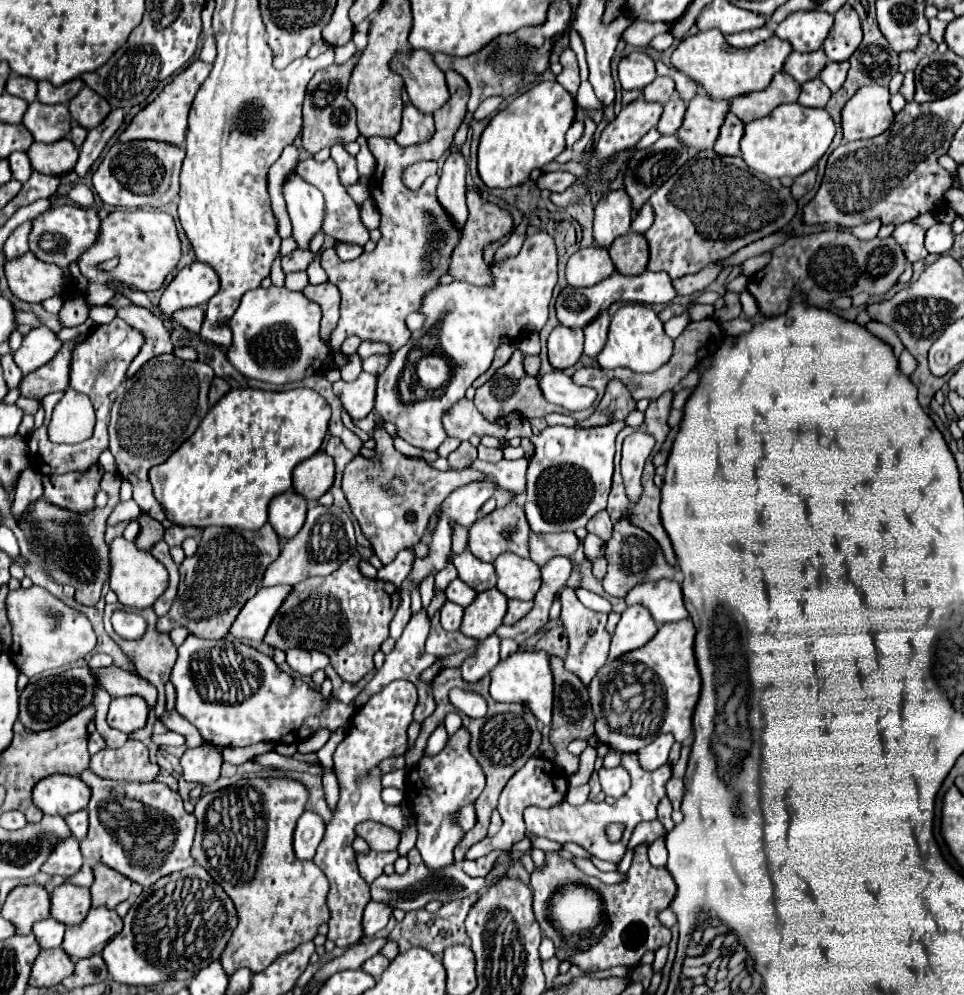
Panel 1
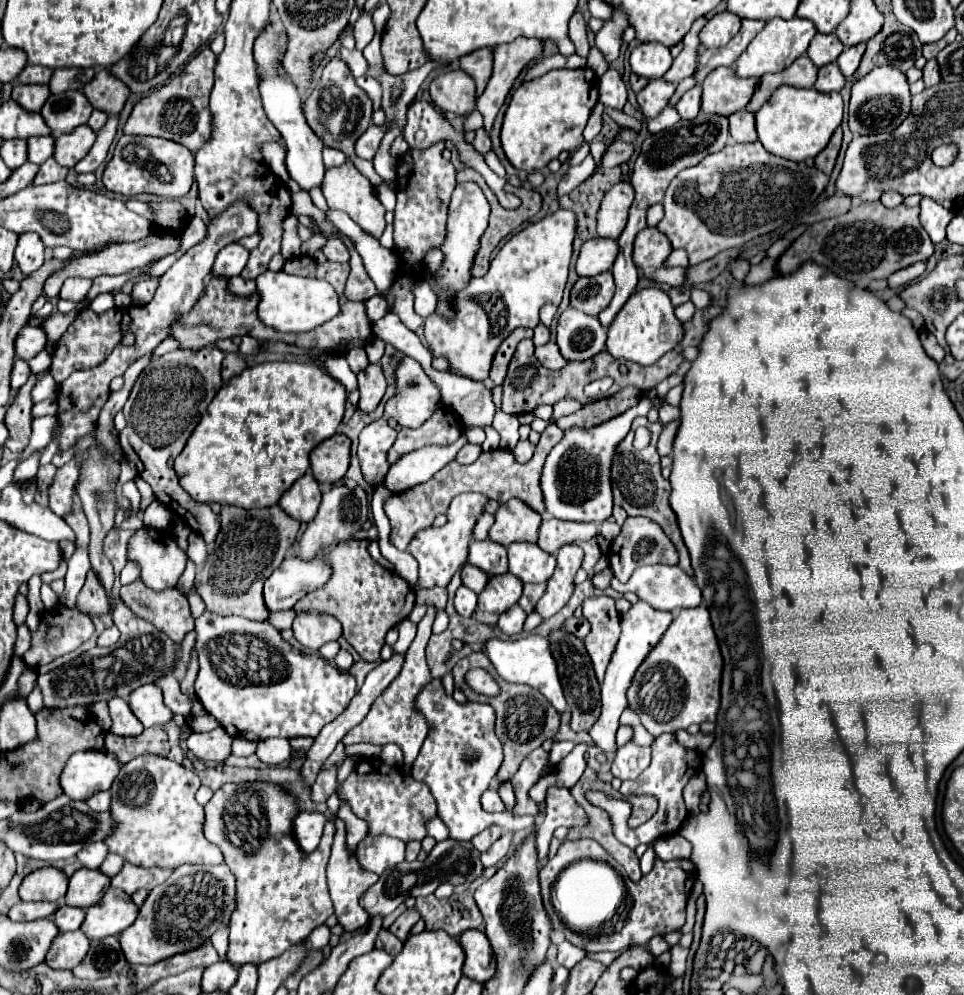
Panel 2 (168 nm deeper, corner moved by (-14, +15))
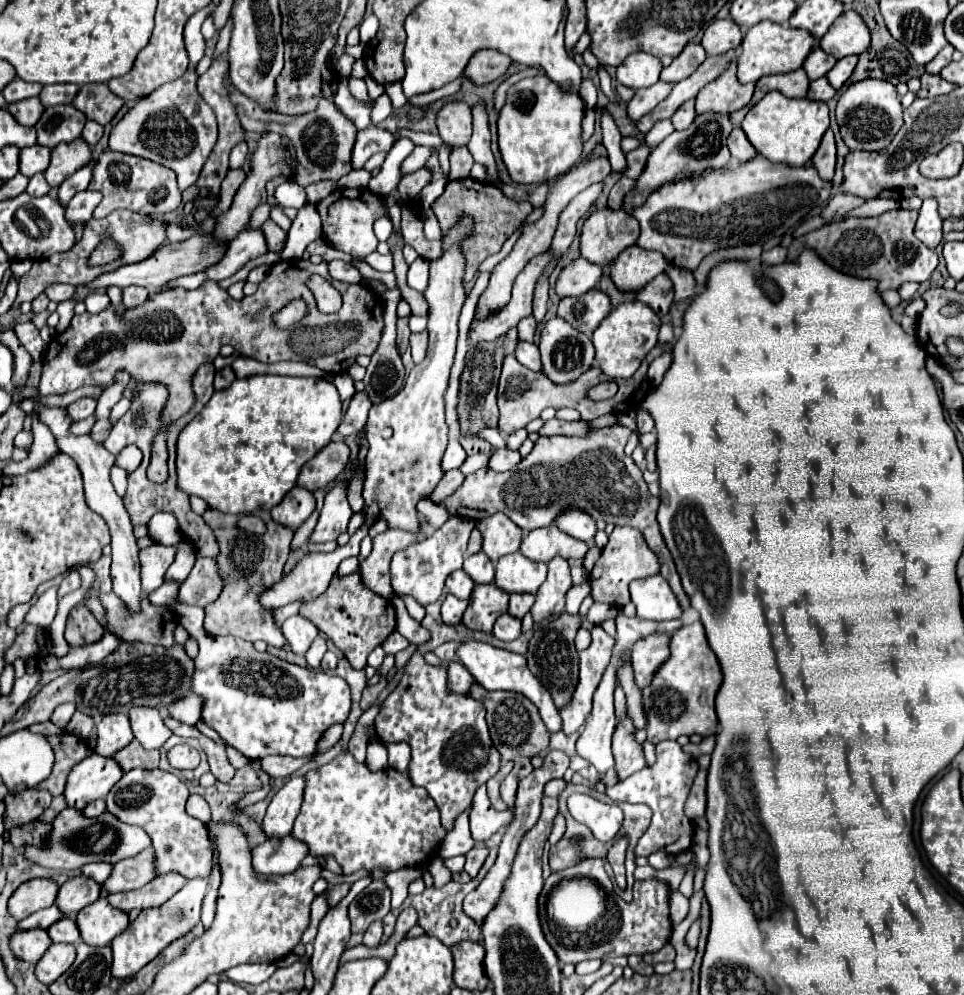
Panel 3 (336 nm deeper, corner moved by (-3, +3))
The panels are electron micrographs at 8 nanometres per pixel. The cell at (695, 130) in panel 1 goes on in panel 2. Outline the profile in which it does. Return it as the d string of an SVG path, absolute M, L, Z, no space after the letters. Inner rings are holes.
M718 66L702 82L702 112L730 116L742 110L756 88L754 78L736 78L732 68Z

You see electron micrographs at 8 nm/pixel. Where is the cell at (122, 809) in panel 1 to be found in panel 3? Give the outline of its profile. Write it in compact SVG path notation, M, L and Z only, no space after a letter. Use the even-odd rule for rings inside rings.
M129 770L107 794L107 810L127 824L141 826L155 848L157 874L179 872L185 878L207 878L211 872L211 844L207 826L185 812L189 788L175 774L155 770Z

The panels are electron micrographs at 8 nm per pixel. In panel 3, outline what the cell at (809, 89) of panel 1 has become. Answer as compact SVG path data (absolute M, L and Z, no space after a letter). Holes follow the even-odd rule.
M825 78L813 80L811 86L809 86L809 92L807 92L807 98L809 100L821 100L821 102L831 100L833 96L835 96L835 88Z

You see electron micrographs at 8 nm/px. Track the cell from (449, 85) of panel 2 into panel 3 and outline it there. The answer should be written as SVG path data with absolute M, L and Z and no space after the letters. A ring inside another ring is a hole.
M459 100L447 102L439 110L437 128L439 128L439 136L445 144L449 144L453 148L467 146L471 132L473 132L471 108L465 102L459 102Z

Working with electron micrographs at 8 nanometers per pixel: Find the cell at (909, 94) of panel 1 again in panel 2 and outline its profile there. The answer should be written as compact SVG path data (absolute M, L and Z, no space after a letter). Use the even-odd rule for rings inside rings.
M928 60L928 62L926 62L926 66L922 68L922 80L924 80L926 88L940 82L940 72L938 72L936 60Z

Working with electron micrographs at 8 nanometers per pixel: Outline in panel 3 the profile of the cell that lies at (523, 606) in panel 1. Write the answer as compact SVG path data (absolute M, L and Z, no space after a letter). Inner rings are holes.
M511 594L509 602L509 614L515 618L523 618L535 602L535 594Z

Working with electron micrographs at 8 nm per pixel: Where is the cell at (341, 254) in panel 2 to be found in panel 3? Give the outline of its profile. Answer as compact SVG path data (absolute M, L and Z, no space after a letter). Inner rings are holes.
M331 260L329 262L329 274L333 280L347 282L347 284L361 284L363 282L361 272L353 264L347 264L343 260Z

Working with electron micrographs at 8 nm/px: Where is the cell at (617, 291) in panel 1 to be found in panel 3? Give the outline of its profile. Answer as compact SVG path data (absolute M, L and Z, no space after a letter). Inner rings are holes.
M597 288L559 302L559 316L583 334L591 334L609 312L611 300Z

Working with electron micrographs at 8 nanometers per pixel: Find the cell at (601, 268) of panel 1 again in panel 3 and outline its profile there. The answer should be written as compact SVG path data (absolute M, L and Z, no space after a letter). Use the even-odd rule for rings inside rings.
M577 258L571 264L567 264L559 274L555 292L559 298L579 296L595 288L599 284L599 278L601 278L601 266L591 264L585 258Z

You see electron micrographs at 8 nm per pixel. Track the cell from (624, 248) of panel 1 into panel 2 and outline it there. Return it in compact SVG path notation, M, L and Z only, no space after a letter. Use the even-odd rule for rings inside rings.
M646 226L634 240L634 262L646 278L664 282L670 286L682 286L686 282L686 268L666 268L664 260L670 254L668 238L658 228Z

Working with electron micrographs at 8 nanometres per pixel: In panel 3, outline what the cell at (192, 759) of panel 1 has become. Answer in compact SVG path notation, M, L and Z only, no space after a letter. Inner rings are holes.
M189 744L171 748L167 752L167 758L169 758L169 764L179 770L191 770L191 768L199 766L199 752L195 748L191 748Z

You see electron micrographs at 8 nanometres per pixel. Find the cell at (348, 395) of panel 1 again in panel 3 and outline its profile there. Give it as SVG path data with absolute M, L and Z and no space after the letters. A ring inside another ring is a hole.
M355 392L347 412L345 412L345 418L343 422L339 424L337 432L341 436L351 436L351 434L357 434L363 430L365 422L367 422L367 414L369 414L369 408L371 408L371 400L365 392Z

